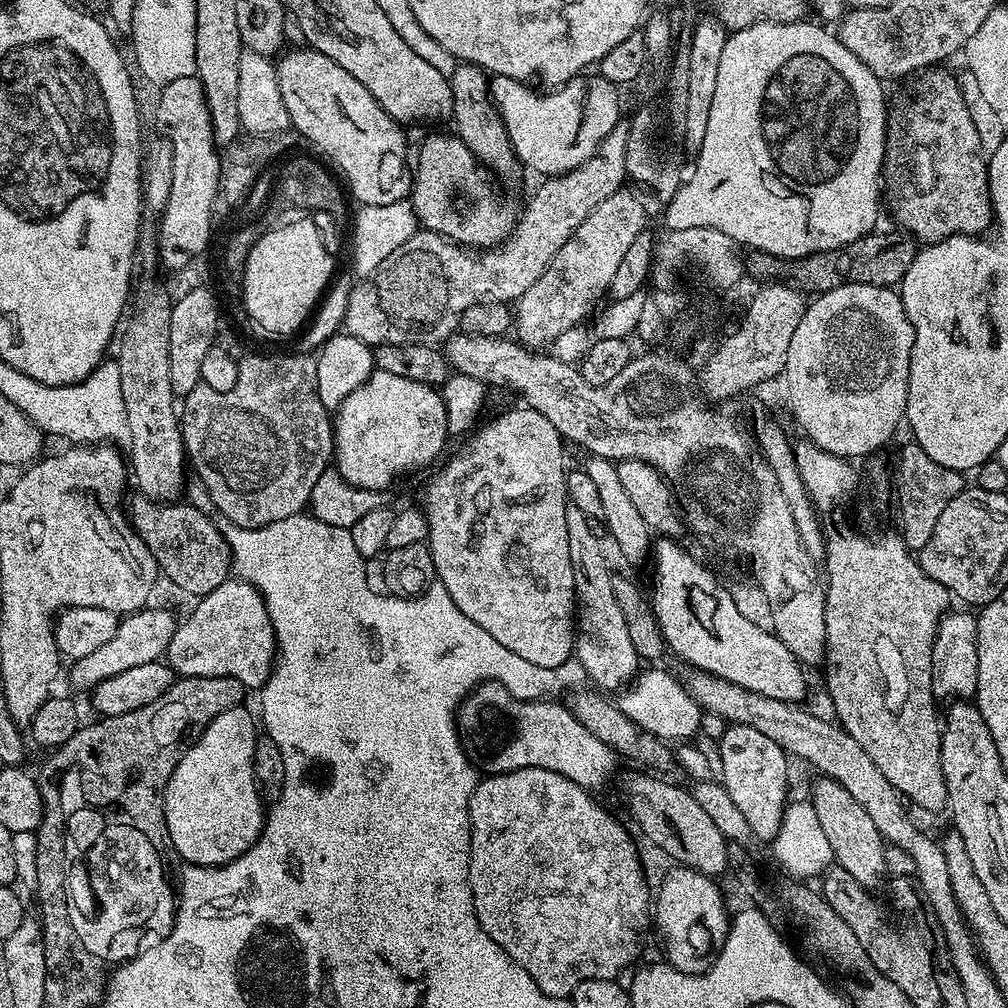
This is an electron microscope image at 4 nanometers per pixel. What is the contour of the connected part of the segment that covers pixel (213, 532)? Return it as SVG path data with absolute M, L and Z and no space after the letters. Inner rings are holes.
M139 494L133 496L126 504L129 520L146 542L161 575L198 597L214 590L218 583L216 568L226 570L232 565L232 551L221 527L214 525L203 509L194 507L190 502L159 502Z

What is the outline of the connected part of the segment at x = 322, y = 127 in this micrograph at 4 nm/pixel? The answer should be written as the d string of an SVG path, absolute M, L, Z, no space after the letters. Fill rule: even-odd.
M311 46L293 47L285 51L275 61L275 66L278 90L282 90L282 102L286 102L289 125L305 141L308 139L318 151L325 152L340 167L339 175L346 184L348 179L347 187L350 189L351 199L353 196L357 200L355 203L360 206L386 206L390 202L408 200L413 173L410 171L410 152L408 156L405 129L394 118L390 118L390 114L386 114L382 106L378 106L374 94L370 94L370 90L366 90L366 86L362 86L362 82L358 82L354 74L342 70L342 66L334 62L334 58L326 58L326 54Z

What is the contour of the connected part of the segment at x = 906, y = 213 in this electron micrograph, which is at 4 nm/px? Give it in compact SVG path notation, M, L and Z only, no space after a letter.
M933 66L921 71L912 101L901 108L891 109L884 150L882 184L886 189L887 203L888 200L892 203L892 216L907 235L925 245L937 244L939 240L951 236L980 236L987 233L994 224L986 153L979 142L970 111L963 101L959 82L951 71L943 72L942 69Z

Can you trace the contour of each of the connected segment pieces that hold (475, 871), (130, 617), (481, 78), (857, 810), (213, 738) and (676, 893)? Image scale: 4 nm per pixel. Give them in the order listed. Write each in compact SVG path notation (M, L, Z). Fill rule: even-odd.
M523 768L497 776L485 775L477 783L474 794L468 803L472 837L470 838L470 866L468 867L468 881L472 891L472 901L478 922L502 950L548 996L571 997L575 987L587 979L615 980L620 971L637 963L636 958L644 948L644 935L650 928L650 892L644 881L644 868L640 865L640 856L636 853L636 844L632 836L595 800L589 789L570 782L562 774L554 774L554 770L541 768Z
M143 608L125 615L105 645L98 646L93 653L73 661L68 674L71 684L78 690L91 691L97 685L112 678L131 667L142 666L143 663L160 660L166 653L170 638L176 633L177 619L169 610Z
M460 62L450 77L450 83L454 94L451 119L456 120L455 135L459 136L462 142L466 142L466 146L470 146L480 163L495 173L501 181L518 179L520 172L522 173L522 165L506 134L506 126L498 114L496 103L492 100L489 73L477 64Z
M820 776L813 782L810 802L814 806L814 814L818 814L818 823L822 825L822 831L825 832L826 838L830 842L833 861L842 870L846 870L846 874L850 874L850 878L854 878L863 888L869 890L875 889L875 884L886 876L884 867L886 841L882 833L878 830L878 826L874 826L870 814L866 814L866 810L862 810L862 805L838 782L834 782L828 776Z
M241 706L218 714L218 718L214 718L214 722L210 722L204 733L185 750L174 774L170 774L170 782L164 791L164 817L170 825L170 842L177 846L180 859L188 864L207 868L229 864L231 860L250 850L250 846L254 846L264 828L266 804L260 798L254 778L258 720L246 709L247 707Z
M676 866L673 869L661 882L660 893L657 896L655 893L654 924L655 927L656 924L660 927L660 932L664 935L667 963L679 972L707 972L710 964L704 959L723 949L730 927L730 912L724 909L724 896L713 877L702 874L695 868Z

